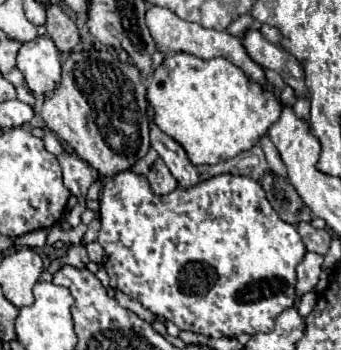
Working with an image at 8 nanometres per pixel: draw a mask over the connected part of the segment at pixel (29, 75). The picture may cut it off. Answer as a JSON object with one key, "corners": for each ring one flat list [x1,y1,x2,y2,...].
{"corners":[[38,36,34,42,24,42,16,66,36,98,44,98,60,86,60,52,50,38]]}

